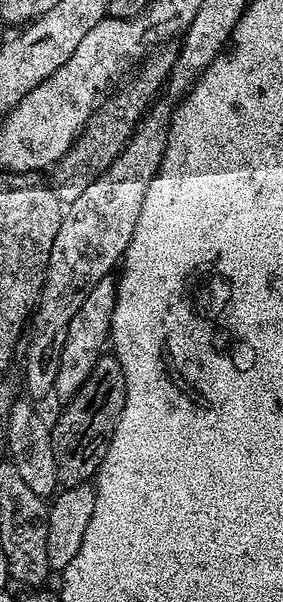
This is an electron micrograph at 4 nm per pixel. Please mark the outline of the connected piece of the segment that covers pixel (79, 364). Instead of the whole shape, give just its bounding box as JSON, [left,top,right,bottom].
[54,276,118,399]

